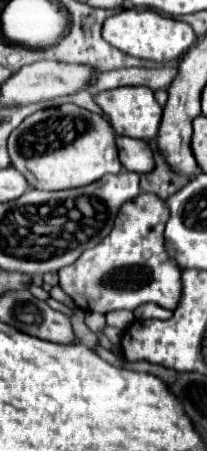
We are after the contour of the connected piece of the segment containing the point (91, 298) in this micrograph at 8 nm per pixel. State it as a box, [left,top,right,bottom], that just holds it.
[58,193,182,313]

